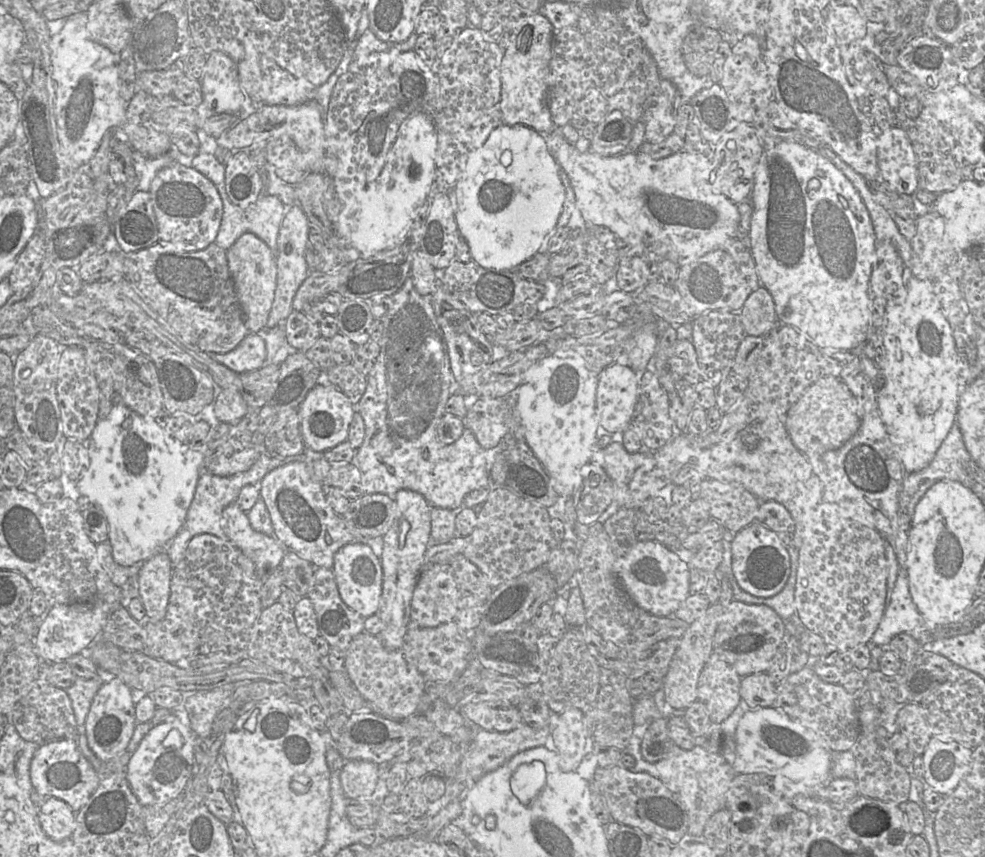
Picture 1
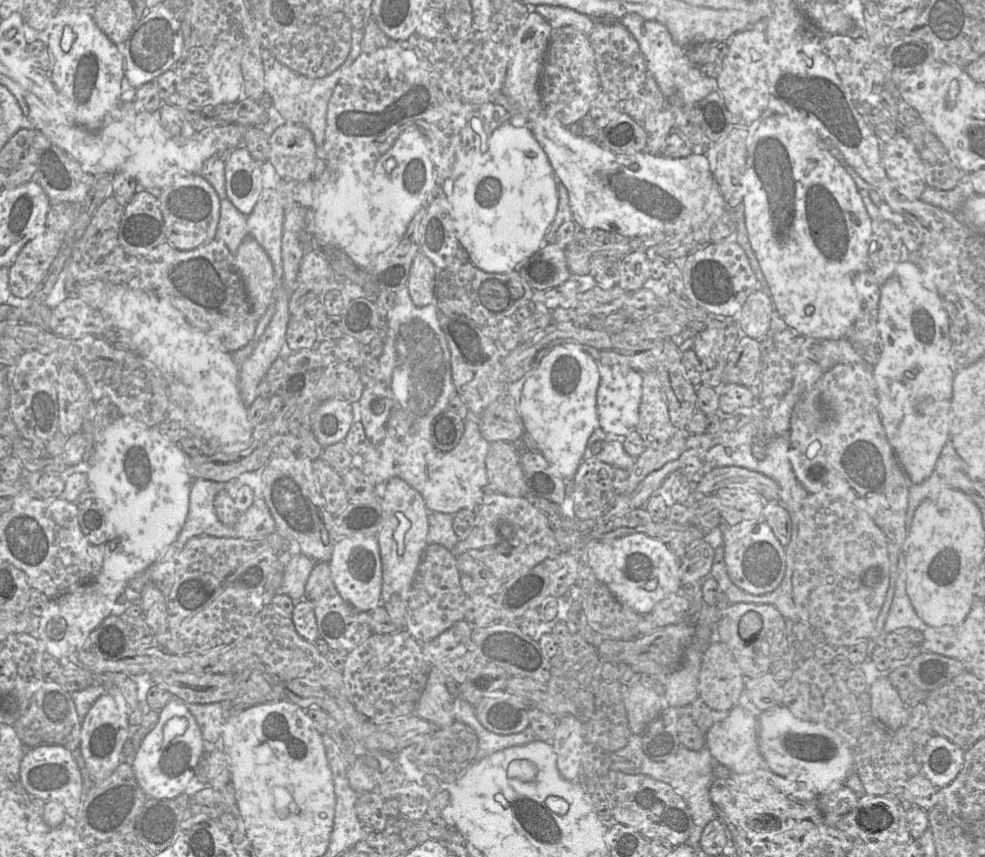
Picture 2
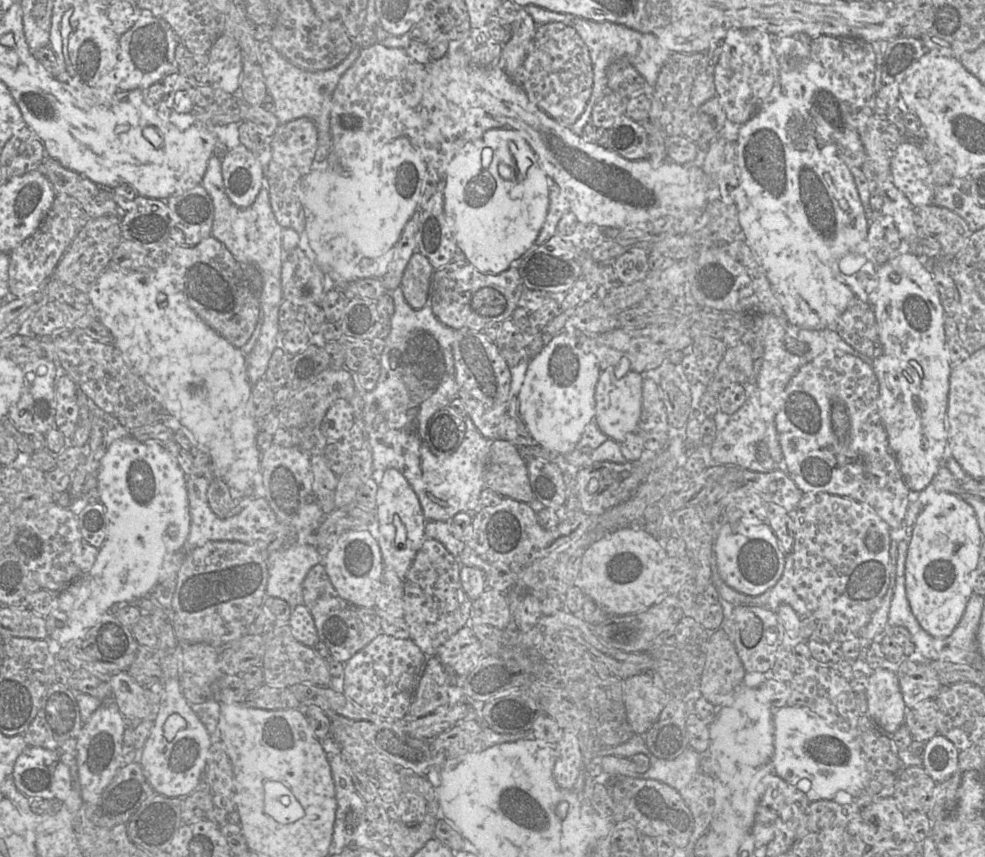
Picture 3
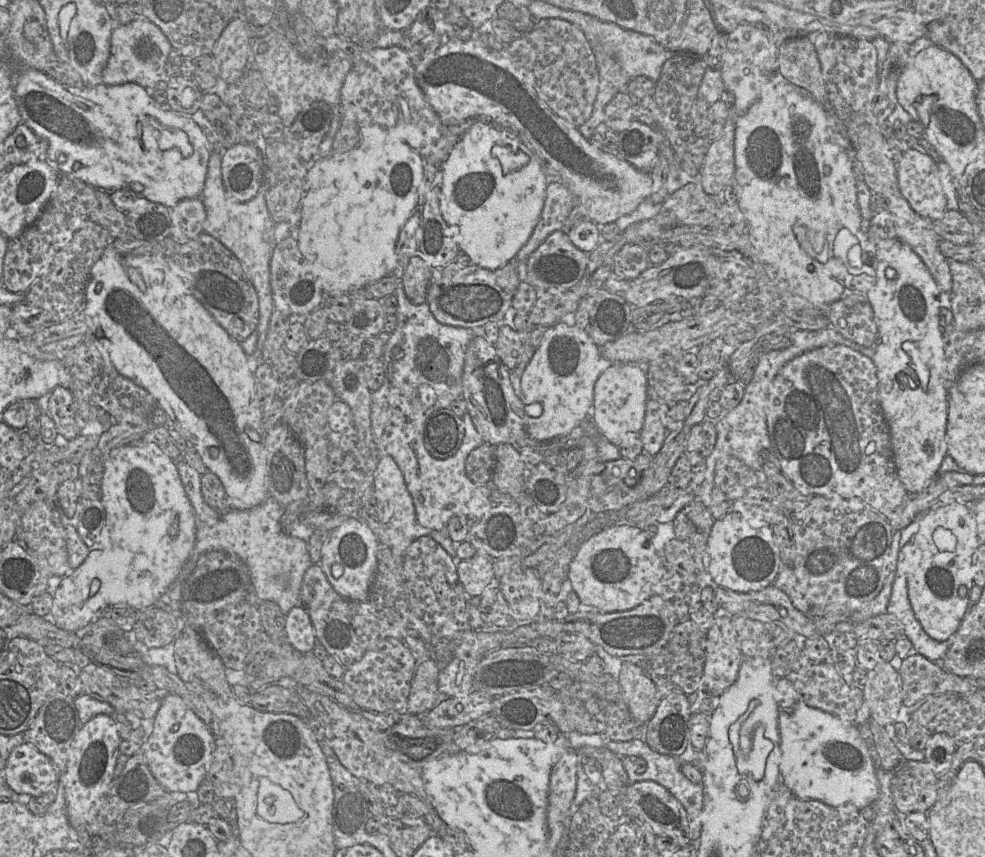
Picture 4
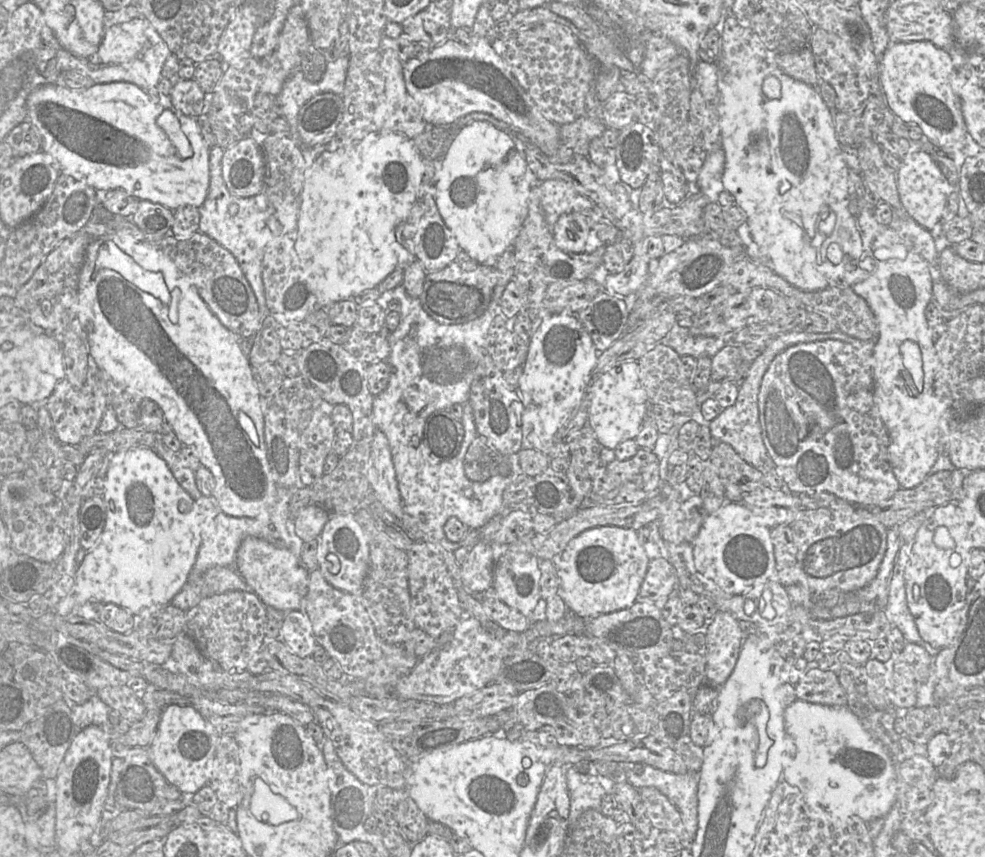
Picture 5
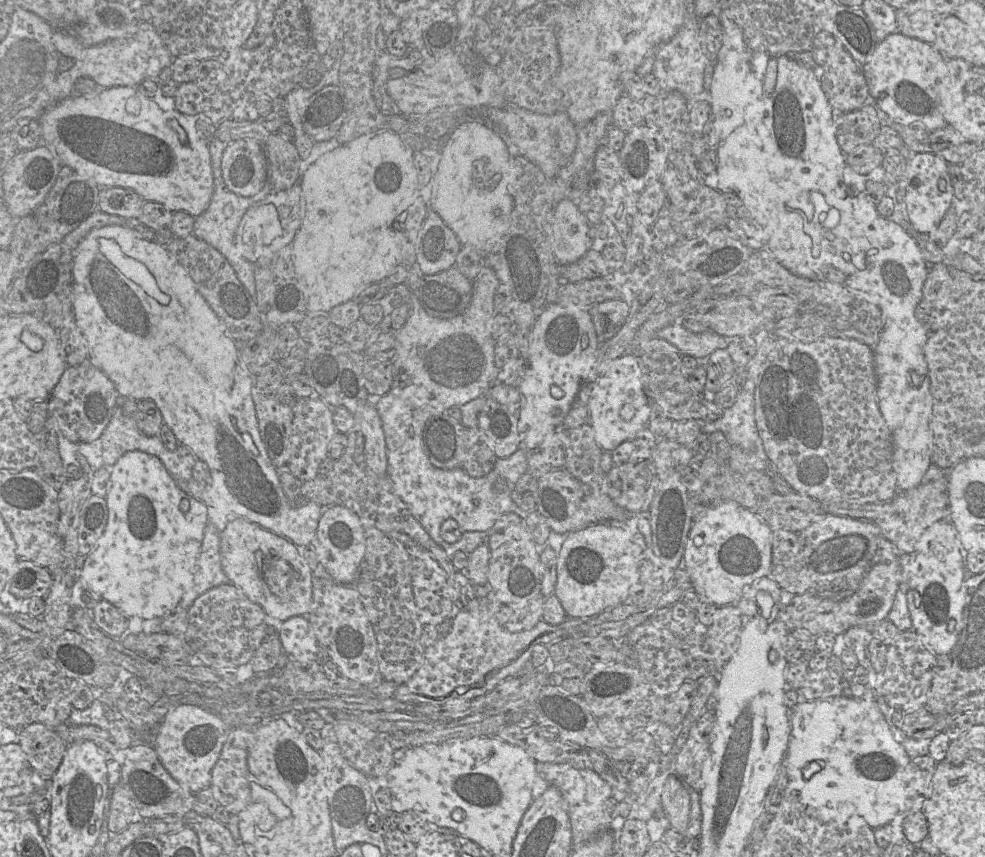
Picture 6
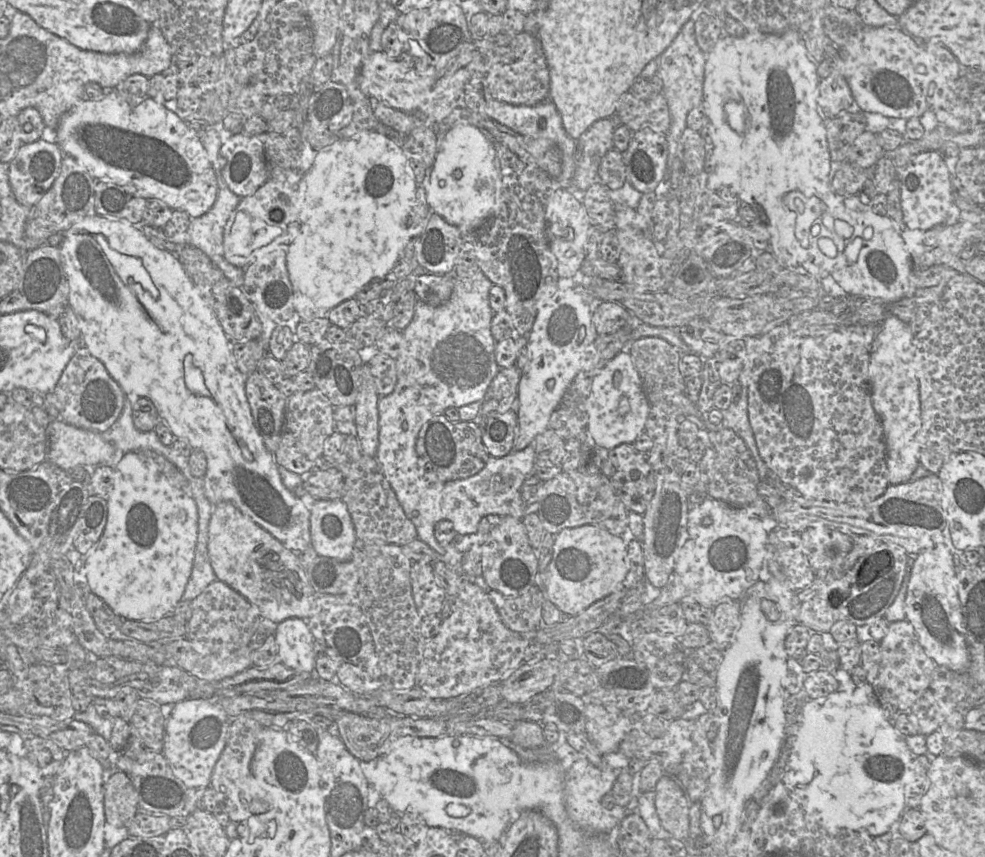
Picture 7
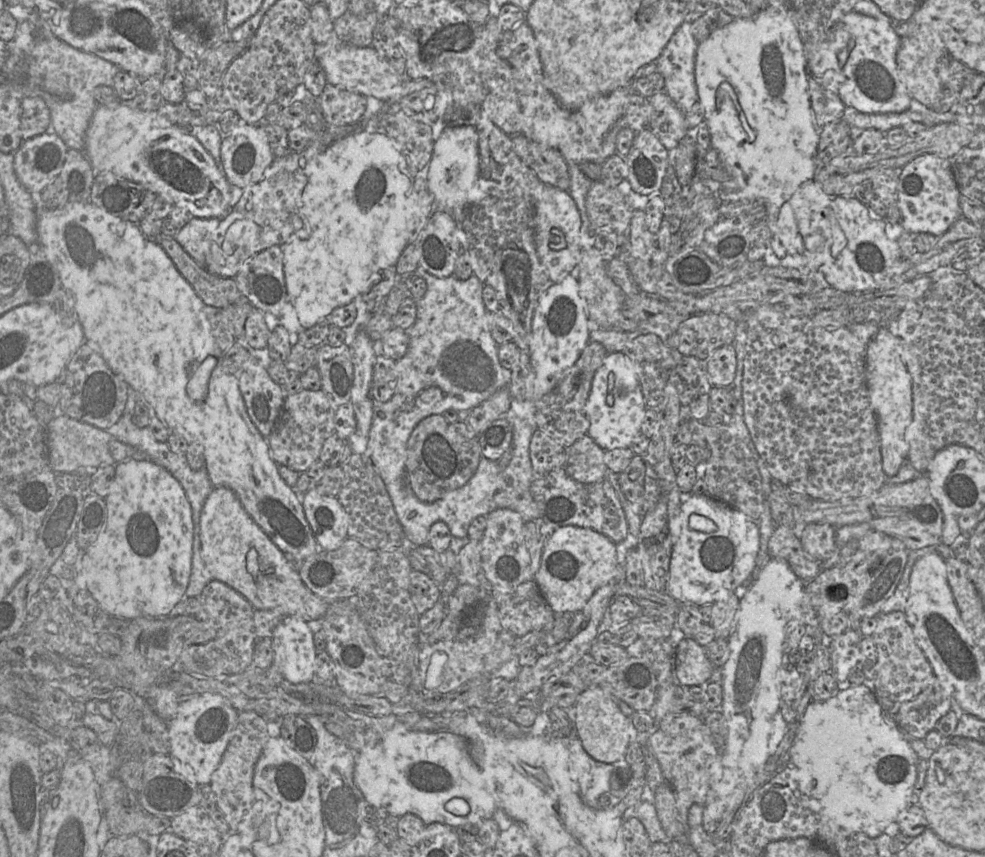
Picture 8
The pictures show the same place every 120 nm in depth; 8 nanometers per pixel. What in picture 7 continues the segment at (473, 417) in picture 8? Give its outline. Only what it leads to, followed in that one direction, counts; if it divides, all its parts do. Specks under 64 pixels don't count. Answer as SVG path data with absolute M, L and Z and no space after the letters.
M515 366L500 368L483 399L480 401L480 417L490 412L505 413L517 397L521 371Z

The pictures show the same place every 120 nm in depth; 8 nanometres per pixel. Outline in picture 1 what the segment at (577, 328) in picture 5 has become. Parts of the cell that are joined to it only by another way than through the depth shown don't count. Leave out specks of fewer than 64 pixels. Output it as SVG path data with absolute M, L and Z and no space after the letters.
M556 351L532 365L518 386L517 410L524 441L547 471L559 496L570 498L577 491L580 469L590 462L598 439L598 377L599 373L589 369L575 351Z

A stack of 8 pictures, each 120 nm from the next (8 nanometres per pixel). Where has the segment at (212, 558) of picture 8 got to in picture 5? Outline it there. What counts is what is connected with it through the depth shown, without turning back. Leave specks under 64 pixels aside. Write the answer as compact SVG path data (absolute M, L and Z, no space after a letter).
M247 537L238 548L235 569L265 606L287 612L305 612L310 570L289 547L257 537Z

